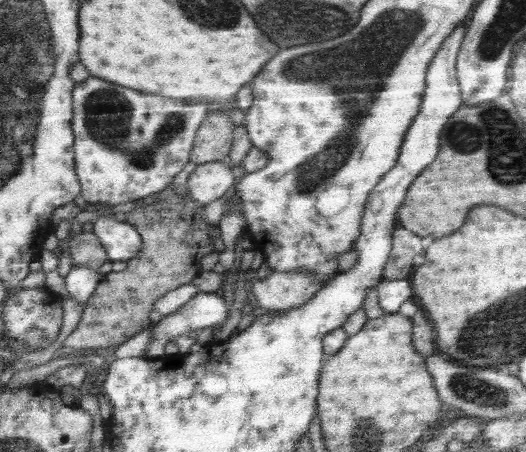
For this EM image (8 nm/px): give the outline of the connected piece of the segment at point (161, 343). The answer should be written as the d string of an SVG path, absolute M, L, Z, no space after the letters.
M198 292L176 312L157 318L152 325L152 340L147 349L148 359L162 358L165 346L177 336L188 335L191 330L213 327L229 315L222 296Z

